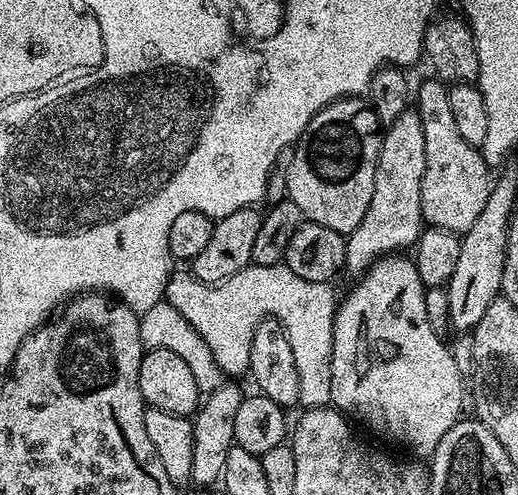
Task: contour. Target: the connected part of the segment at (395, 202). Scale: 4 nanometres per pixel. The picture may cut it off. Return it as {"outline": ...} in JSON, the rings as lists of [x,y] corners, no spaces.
{"outline":[[[406,111],[395,120],[392,125],[386,126],[385,132],[382,134],[379,143],[379,162],[377,163],[377,171],[373,179],[373,199],[369,199],[369,207],[365,210],[365,219],[361,219],[361,223],[353,232],[346,234],[345,240],[347,242],[347,258],[343,264],[344,270],[349,274],[352,273],[352,278],[358,279],[366,273],[369,266],[375,261],[380,261],[382,257],[389,257],[398,254],[400,251],[407,251],[414,246],[419,239],[419,234],[425,228],[423,219],[423,212],[421,211],[421,179],[425,175],[425,131],[421,131],[421,119],[419,114],[414,111]]]}

